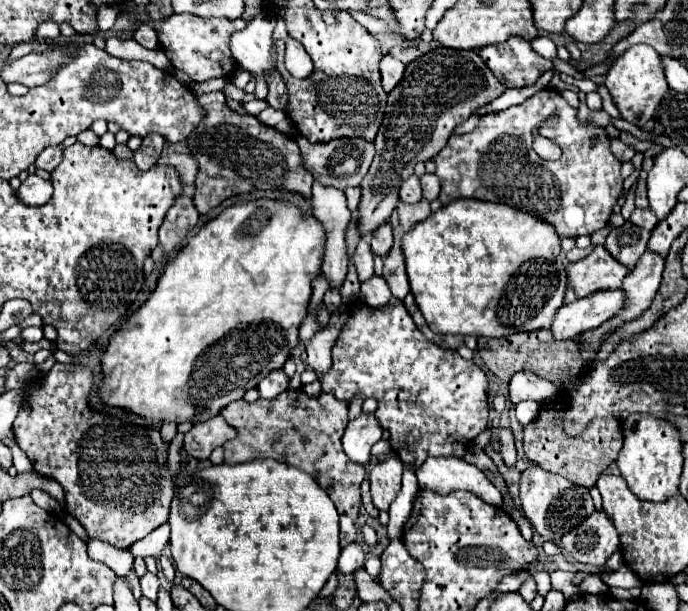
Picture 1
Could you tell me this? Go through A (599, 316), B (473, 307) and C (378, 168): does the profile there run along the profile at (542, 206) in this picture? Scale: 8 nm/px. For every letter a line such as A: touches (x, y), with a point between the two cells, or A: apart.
A: apart
B: touches (511, 207)
C: touches (443, 146)

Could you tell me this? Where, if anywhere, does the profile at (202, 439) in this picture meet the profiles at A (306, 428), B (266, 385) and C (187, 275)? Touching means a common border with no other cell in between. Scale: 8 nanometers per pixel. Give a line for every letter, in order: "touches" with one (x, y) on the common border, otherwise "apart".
A: touches (232, 426)
B: apart
C: touches (206, 419)

